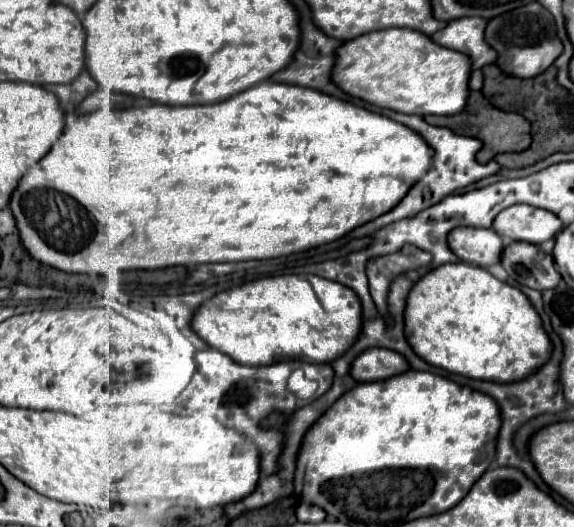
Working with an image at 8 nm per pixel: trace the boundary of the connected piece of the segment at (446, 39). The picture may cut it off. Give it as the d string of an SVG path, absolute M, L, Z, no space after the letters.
M479 16L451 20L447 28L443 28L441 32L435 32L431 38L445 48L471 56L473 68L481 70L485 66L497 64L497 52L489 48L485 40L485 26L487 26L487 20Z

